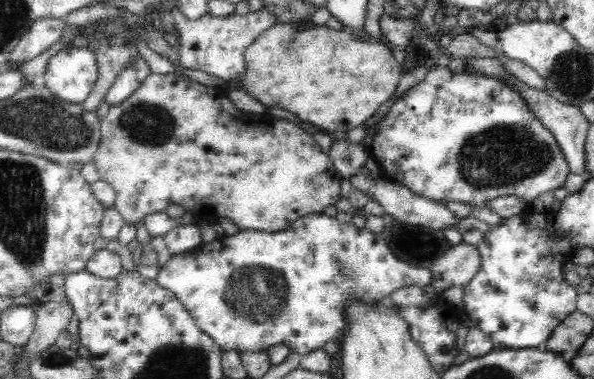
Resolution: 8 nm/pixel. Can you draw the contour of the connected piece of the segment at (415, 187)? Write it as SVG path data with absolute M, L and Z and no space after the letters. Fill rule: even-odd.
M444 62L433 63L428 68L428 74L424 81L396 98L388 113L384 115L384 119L373 124L369 130L367 129L366 137L364 137L366 141L363 144L368 153L372 155L372 158L376 158L376 161L380 162L379 175L381 177L410 189L414 195L424 197L427 201L436 201L444 205L448 202L465 203L474 207L492 202L494 199L503 196L515 196L526 203L532 203L540 193L554 192L554 189L564 185L566 177L568 177L569 167L554 137L538 122L536 117L533 117L532 111L528 110L528 106L524 105L520 95L501 81L489 79L484 75L470 75L465 72L454 75Z

